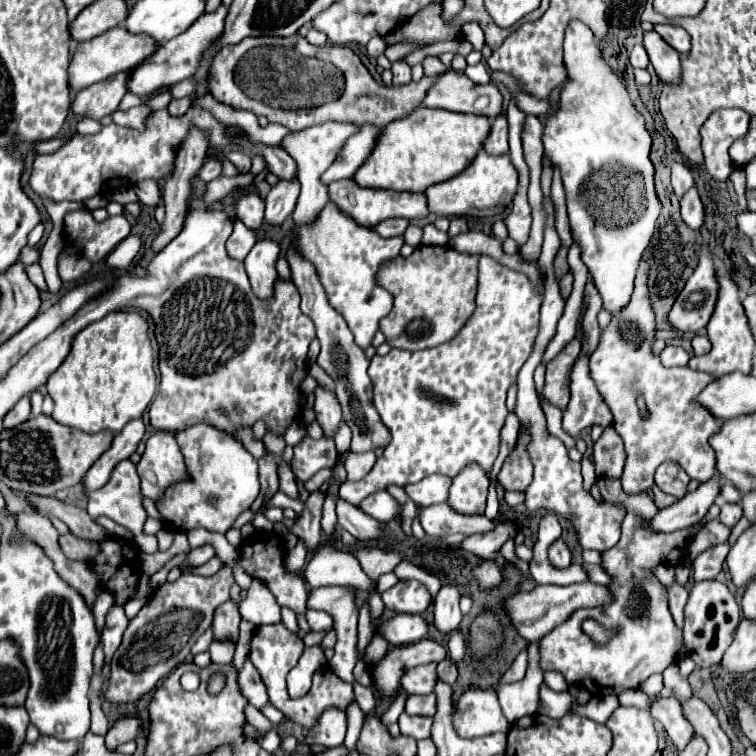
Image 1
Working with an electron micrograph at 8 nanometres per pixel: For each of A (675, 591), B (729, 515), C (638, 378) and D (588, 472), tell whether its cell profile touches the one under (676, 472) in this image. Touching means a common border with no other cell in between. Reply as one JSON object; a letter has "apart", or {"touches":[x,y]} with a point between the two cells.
{"A":"apart","B":"apart","C":{"touches":[674,462]},"D":"apart"}

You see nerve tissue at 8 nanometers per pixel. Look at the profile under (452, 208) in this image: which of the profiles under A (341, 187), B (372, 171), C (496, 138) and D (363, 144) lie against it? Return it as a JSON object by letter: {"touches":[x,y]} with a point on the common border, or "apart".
{"A":{"touches":[426,203]},"B":{"touches":[453,176]},"C":{"touches":[493,154]},"D":"apart"}

